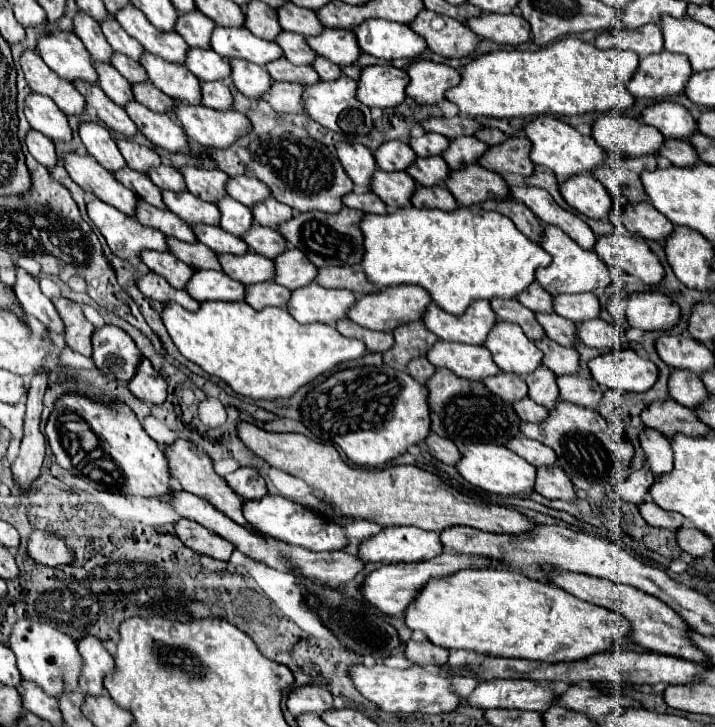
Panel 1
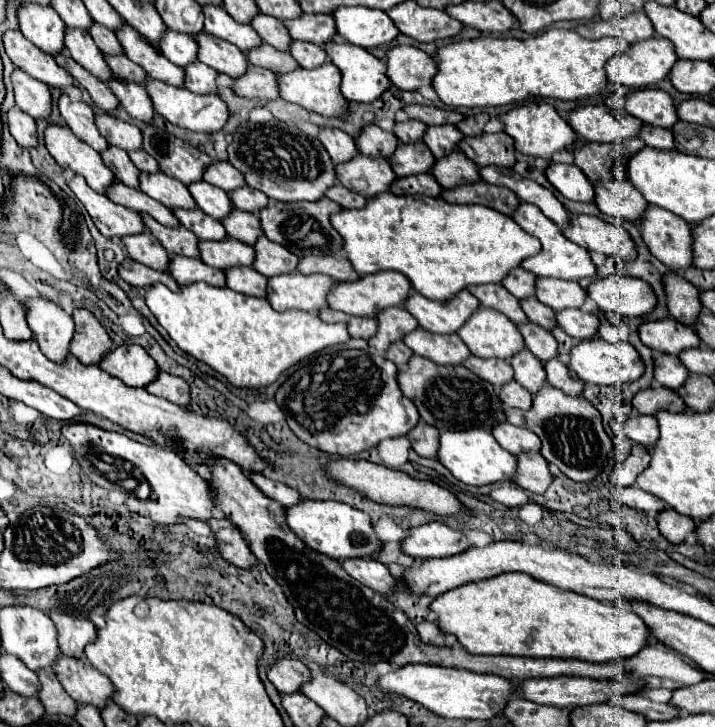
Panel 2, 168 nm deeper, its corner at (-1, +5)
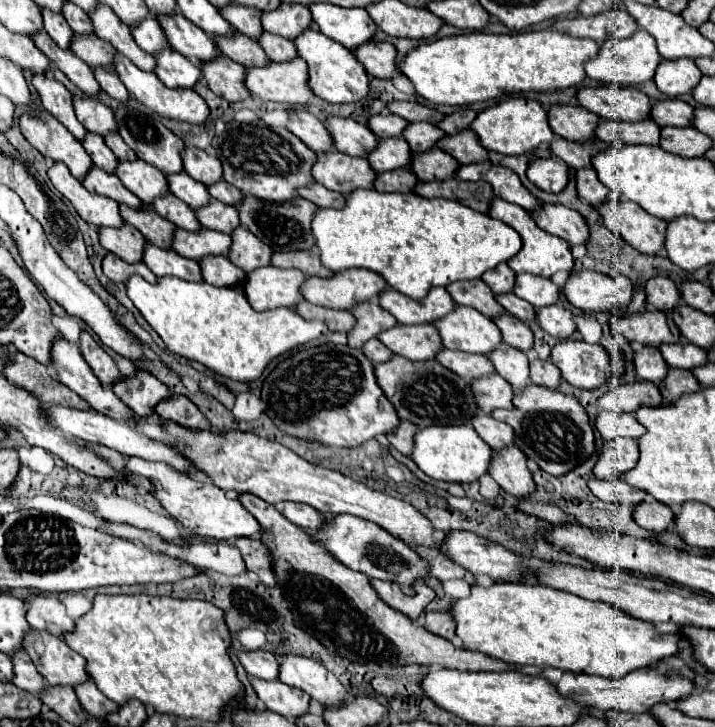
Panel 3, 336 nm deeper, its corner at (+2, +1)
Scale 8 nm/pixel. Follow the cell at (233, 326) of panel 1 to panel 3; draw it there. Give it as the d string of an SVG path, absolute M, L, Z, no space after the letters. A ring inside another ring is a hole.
M132 275L126 287L136 309L172 353L198 361L214 373L242 383L256 381L272 359L328 333L326 323L306 321L294 309L282 307L258 313L248 305L244 293L232 287L218 289L208 283L192 283L178 277L160 277L156 285L150 285L138 275Z

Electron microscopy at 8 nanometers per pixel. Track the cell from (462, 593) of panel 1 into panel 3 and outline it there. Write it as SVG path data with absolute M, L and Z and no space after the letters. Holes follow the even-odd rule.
M494 583L490 587L474 585L470 597L456 599L452 603L450 613L456 621L456 631L464 643L464 649L480 651L512 665L552 665L574 673L604 675L610 679L622 679L630 671L644 669L654 661L674 655L680 639L676 633L658 633L650 623L630 617L614 605L580 599L578 595L566 591L528 583Z

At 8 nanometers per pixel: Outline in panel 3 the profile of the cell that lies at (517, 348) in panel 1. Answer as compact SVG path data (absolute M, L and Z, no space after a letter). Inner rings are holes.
M456 305L456 309L438 319L434 327L440 331L444 347L454 351L490 355L490 351L502 343L496 323L474 307Z

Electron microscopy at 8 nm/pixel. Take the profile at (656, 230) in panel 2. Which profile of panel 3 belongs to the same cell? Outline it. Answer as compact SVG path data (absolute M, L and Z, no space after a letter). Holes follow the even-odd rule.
M614 199L598 209L606 227L644 255L664 253L666 221L628 199Z

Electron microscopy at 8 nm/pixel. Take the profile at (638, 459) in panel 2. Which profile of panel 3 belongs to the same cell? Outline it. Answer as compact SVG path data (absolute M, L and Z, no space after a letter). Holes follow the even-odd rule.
M614 439L608 441L596 467L594 475L598 479L622 477L630 467L638 463L638 441L636 439Z

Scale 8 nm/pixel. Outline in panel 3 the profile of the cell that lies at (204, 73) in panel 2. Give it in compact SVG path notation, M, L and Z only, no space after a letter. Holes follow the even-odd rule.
M166 49L156 55L156 75L166 87L180 87L180 89L192 89L194 83L202 77L202 69L196 67L196 63L188 61L178 51Z

